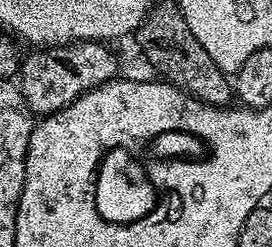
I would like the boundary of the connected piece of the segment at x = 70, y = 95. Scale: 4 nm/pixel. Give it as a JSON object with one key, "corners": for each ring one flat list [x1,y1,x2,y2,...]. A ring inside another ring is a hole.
{"corners":[[69,42,66,46,36,48,32,55,19,63,18,85,20,95,33,115,47,116,64,110,78,96,98,88,117,77,116,58,102,42]]}

